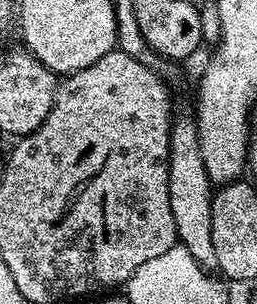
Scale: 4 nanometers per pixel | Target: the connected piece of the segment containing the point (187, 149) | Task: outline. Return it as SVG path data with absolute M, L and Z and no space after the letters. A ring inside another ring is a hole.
M182 115L171 122L169 133L169 203L172 219L176 222L179 244L188 247L192 257L200 263L202 269L217 270L216 249L212 246L212 201L214 184L204 167L203 153L199 147L197 122Z

